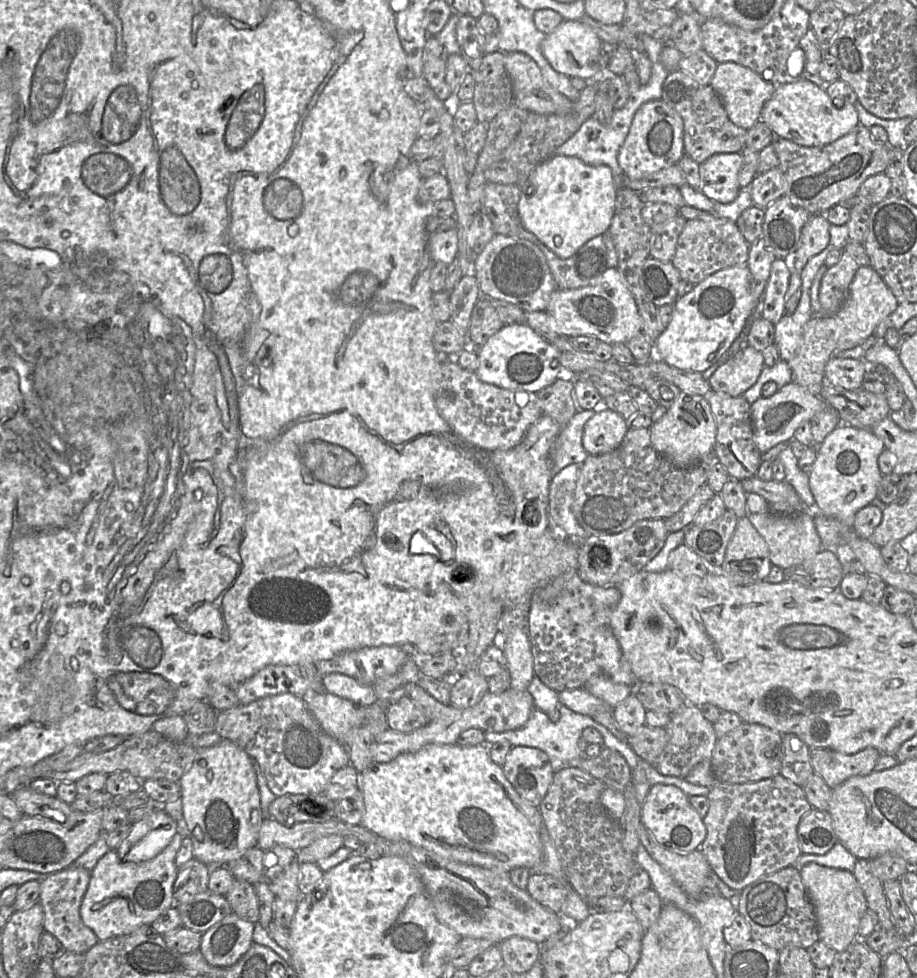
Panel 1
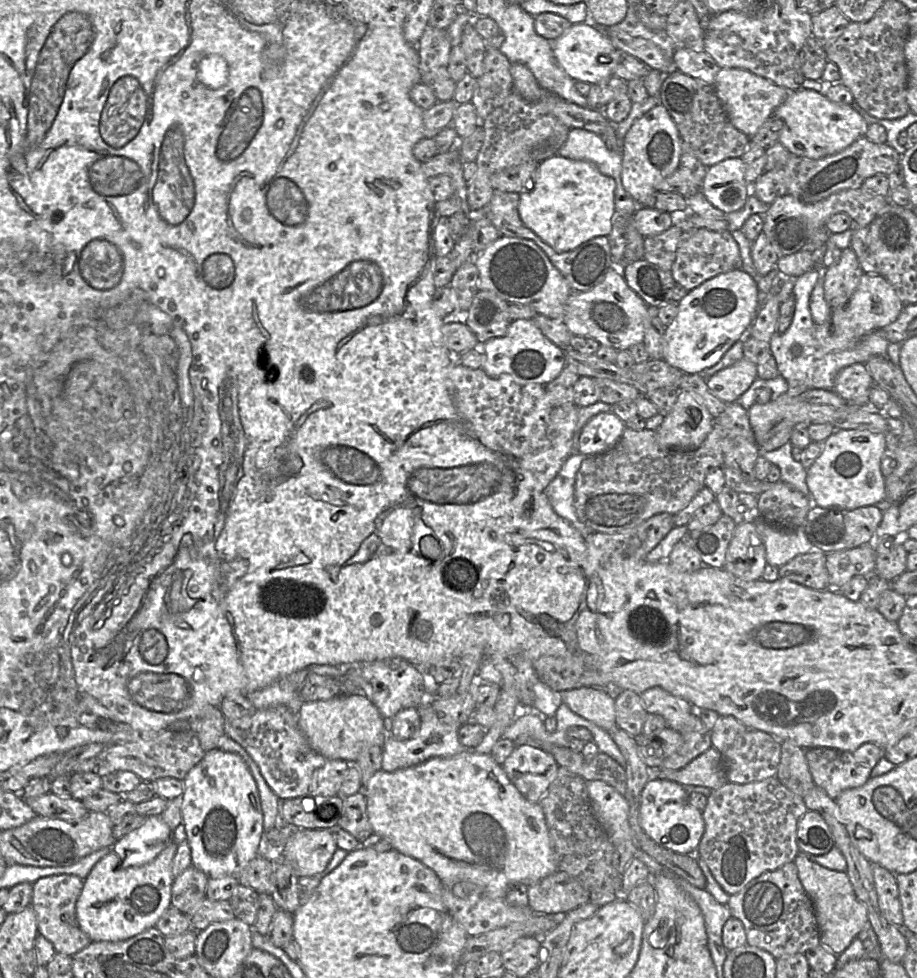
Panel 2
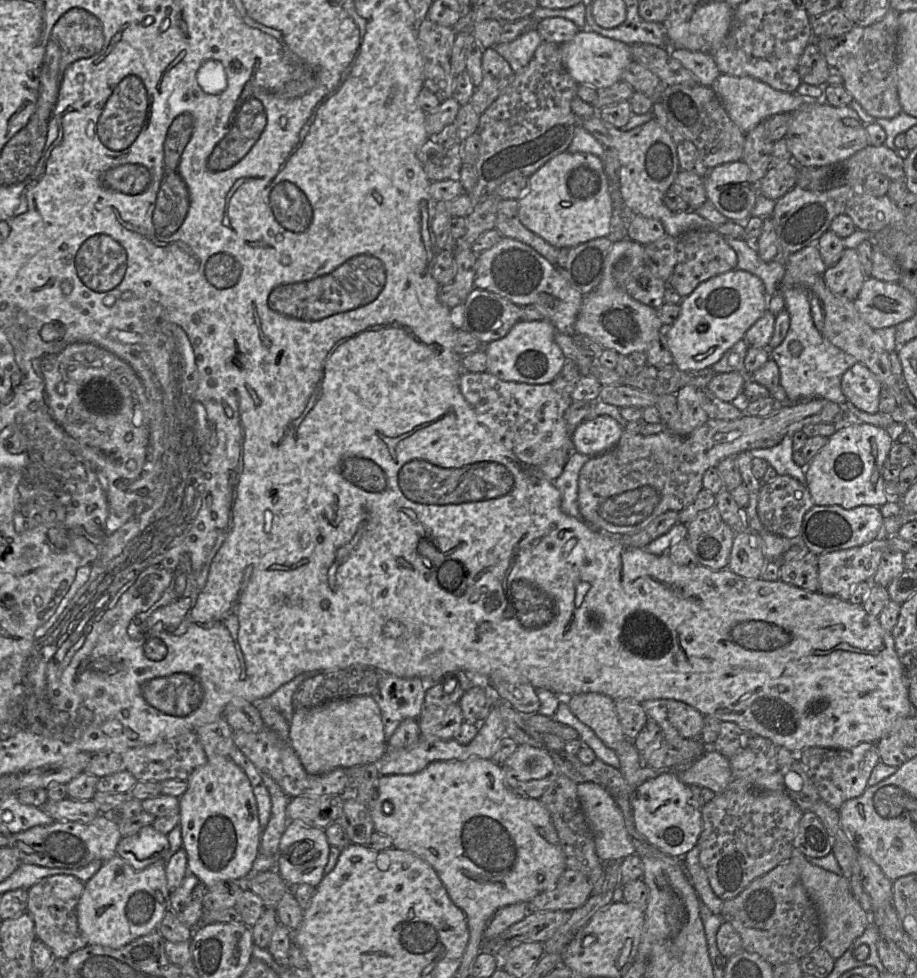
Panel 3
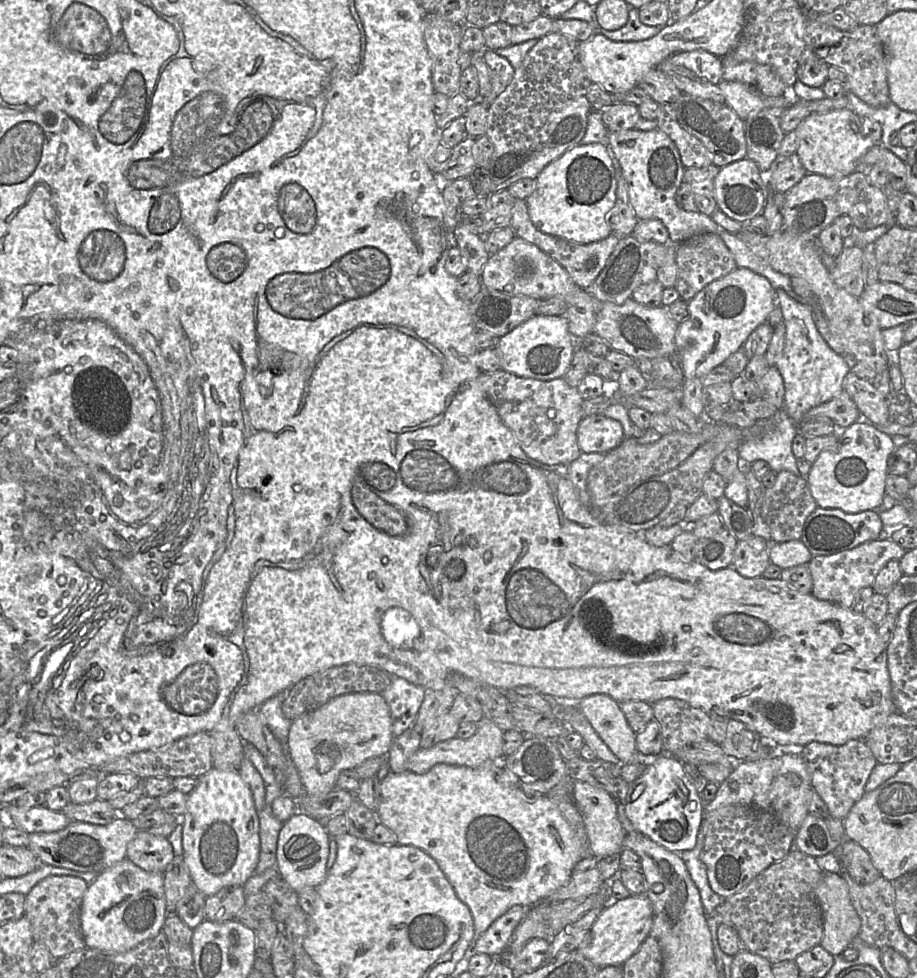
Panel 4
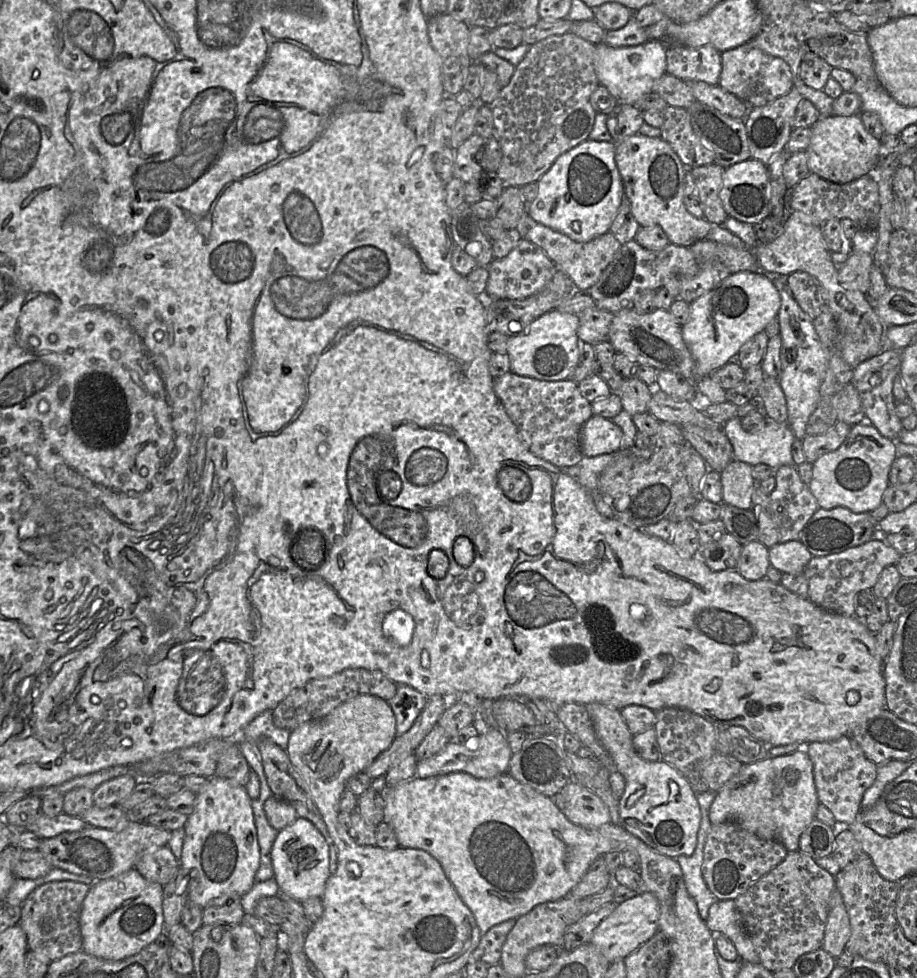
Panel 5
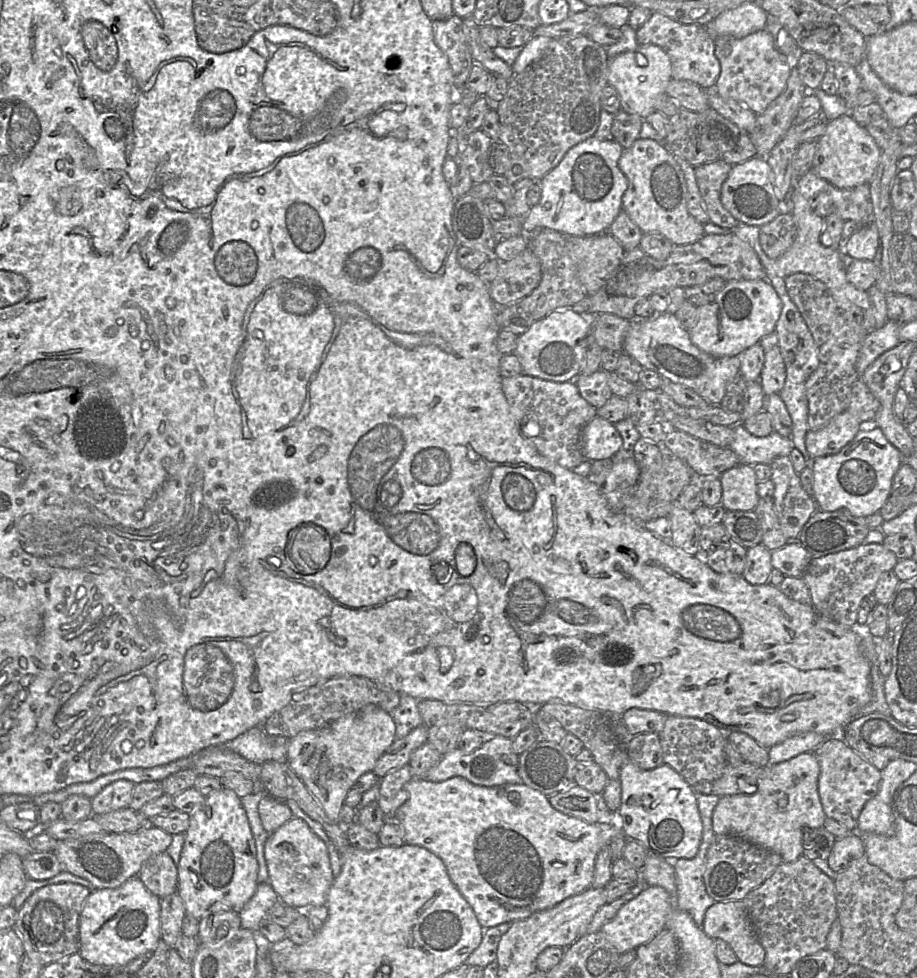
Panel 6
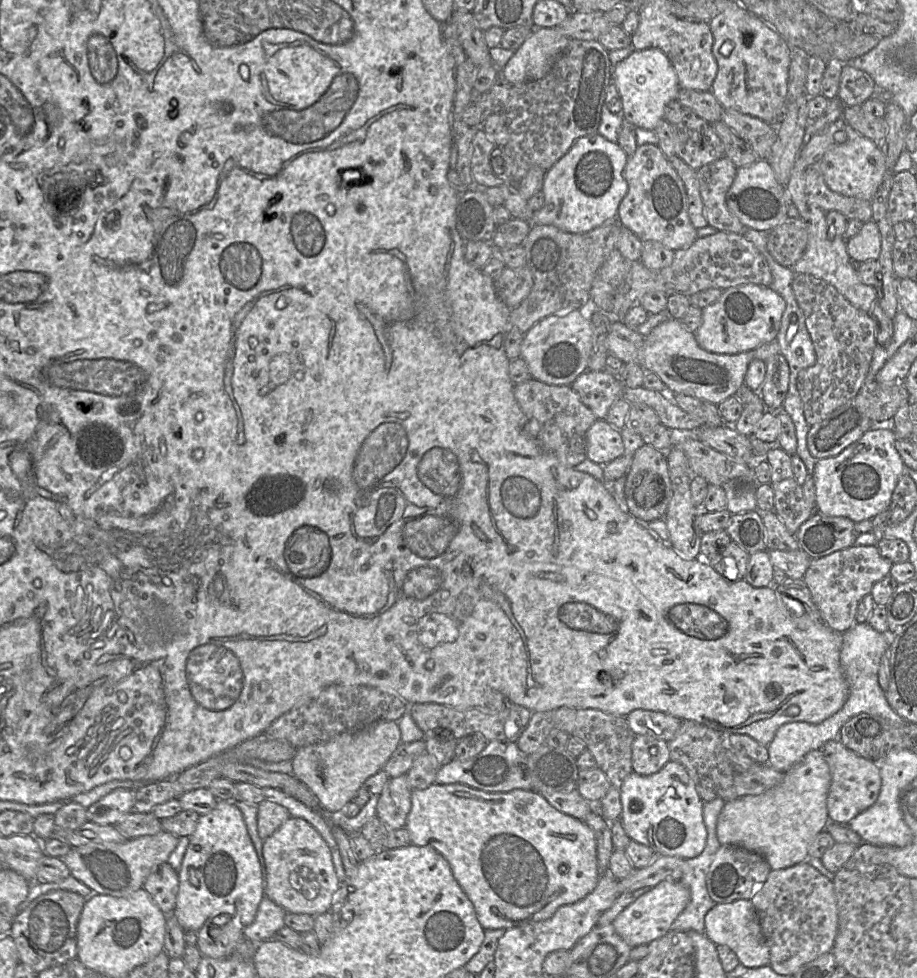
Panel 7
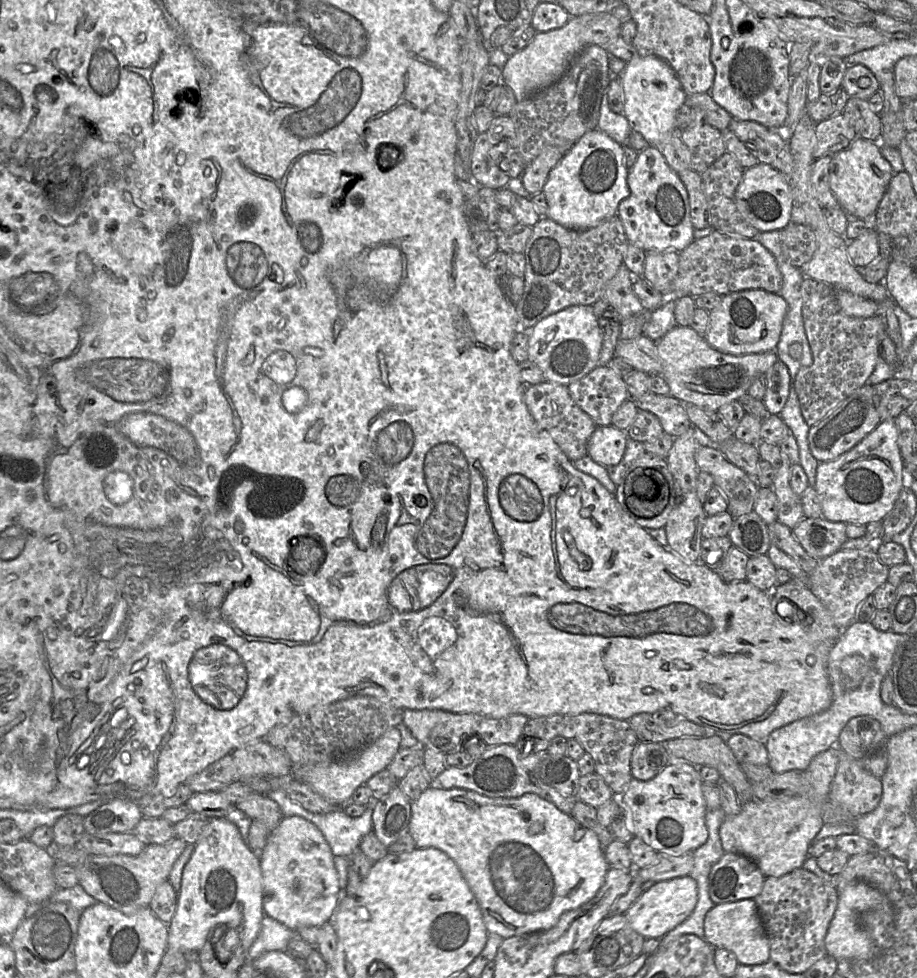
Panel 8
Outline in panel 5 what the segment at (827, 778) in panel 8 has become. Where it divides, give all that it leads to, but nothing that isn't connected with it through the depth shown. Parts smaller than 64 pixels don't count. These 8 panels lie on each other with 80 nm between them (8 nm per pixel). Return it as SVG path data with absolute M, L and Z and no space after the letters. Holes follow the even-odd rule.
M805 749L787 755L765 758L753 763L743 763L736 775L730 778L719 791L709 809L712 825L733 821L761 839L781 842L787 851L799 850L799 837L816 818L819 800L814 783L813 764Z

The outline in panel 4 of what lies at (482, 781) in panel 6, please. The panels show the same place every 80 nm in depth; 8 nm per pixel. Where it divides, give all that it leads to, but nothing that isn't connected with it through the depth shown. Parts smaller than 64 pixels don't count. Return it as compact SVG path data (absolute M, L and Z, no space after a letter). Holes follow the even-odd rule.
M485 717L477 722L477 724L478 728L476 733L468 739L460 739L456 736L449 740L439 742L435 746L428 749L419 748L411 757L407 770L415 774L425 774L433 766L440 763L457 766L478 767L486 760L494 761L504 759L504 731L502 731L494 722Z

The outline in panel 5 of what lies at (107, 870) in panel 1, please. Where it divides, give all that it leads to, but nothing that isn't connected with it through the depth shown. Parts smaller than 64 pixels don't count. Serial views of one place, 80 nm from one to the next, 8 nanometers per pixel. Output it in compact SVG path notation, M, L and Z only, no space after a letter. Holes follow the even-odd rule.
M134 867L90 886L82 903L79 924L82 951L105 960L122 960L137 954L164 932L163 886L145 879Z

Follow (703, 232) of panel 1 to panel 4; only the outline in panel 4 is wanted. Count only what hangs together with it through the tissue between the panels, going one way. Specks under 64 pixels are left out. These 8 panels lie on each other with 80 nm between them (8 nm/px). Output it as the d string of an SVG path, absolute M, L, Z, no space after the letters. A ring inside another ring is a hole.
M700 233L677 243L676 264L678 276L674 288L686 302L706 285L729 274L737 267L734 256L717 233Z

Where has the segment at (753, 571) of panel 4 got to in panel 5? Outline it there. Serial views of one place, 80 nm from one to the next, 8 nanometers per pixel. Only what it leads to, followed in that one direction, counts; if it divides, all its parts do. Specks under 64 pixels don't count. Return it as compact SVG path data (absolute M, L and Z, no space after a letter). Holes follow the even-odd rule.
M758 540L743 545L736 570L747 580L765 578L770 566L768 549Z

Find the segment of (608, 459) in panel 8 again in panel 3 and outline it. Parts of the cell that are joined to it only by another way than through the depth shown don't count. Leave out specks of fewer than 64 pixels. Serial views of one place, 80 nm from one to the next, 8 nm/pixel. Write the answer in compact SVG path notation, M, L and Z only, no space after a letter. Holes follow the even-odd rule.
M599 415L582 421L572 434L574 450L596 456L613 448L624 428L611 416Z

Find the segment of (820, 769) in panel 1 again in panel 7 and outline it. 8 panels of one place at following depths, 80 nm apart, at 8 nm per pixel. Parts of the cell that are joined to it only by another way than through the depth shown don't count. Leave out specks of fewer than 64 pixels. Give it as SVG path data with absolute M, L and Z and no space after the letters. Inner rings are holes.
M830 740L821 748L831 773L827 809L830 821L848 826L849 822L878 799L882 781L879 765L849 750L839 740Z

